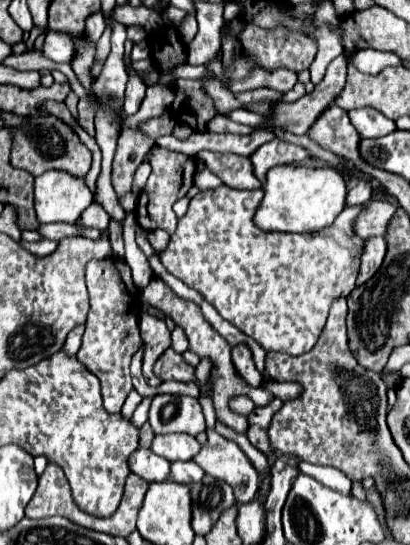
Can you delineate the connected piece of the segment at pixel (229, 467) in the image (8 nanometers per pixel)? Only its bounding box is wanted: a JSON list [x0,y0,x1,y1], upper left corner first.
[192,431,258,503]

